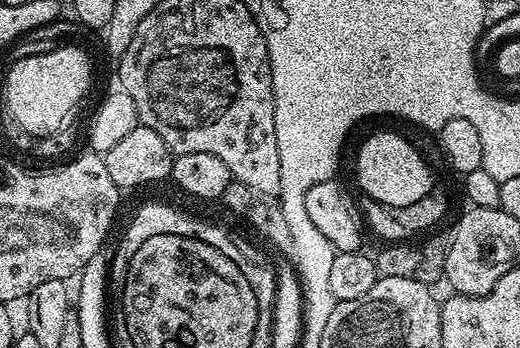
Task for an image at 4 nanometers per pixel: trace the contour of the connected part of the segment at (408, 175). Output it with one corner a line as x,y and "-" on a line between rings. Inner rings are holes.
379,130
360,144
355,154
355,178
366,197
388,208
416,203
433,189
431,170
422,152
409,139
391,130

